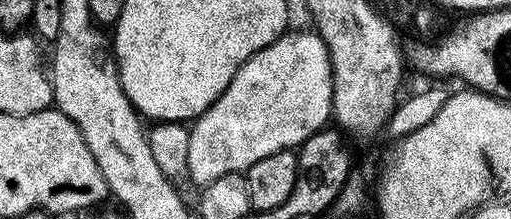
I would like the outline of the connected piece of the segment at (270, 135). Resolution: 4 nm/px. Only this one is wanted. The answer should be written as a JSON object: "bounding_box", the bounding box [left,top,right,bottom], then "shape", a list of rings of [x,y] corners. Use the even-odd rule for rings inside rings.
{"bounding_box":[187,31,333,185],"shape":[[[309,31],[286,33],[267,45],[237,70],[231,77],[231,85],[217,100],[198,115],[188,128],[190,149],[187,152],[188,178],[198,185],[215,181],[224,175],[235,175],[249,170],[255,161],[271,157],[271,153],[297,149],[306,139],[312,137],[330,122],[333,109],[333,66],[329,50],[321,36]]]}

